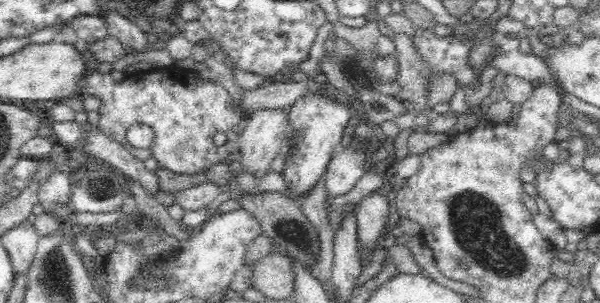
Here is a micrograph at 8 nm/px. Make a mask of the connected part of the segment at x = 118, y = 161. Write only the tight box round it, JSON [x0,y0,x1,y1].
[51,120,158,193]

